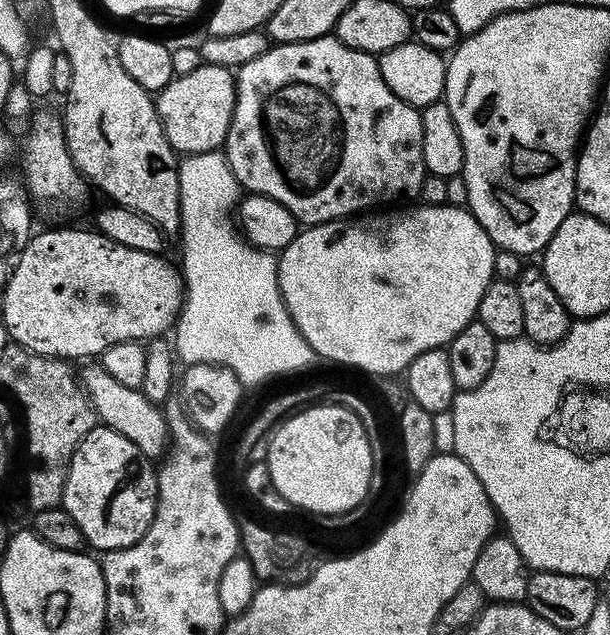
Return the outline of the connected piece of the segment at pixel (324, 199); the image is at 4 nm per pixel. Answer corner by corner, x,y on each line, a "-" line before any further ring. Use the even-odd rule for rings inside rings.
333,34
325,35
323,39
313,39
303,43
280,43
271,46
260,57
248,61
248,65
237,68
234,89
234,112
224,144
228,165
234,176
238,178
239,184
247,192
263,195
272,201
280,201
280,205
284,205
284,209
288,209
288,213
292,213
299,224
331,223
334,219
357,216
367,209
397,204
394,203
397,199
410,199
406,201
418,199
420,189
424,185
424,177
428,174
424,165
422,112
411,103
396,97
392,89
388,89
375,56
344,45

